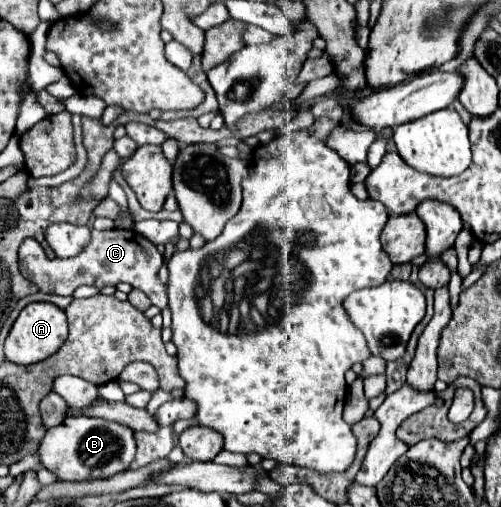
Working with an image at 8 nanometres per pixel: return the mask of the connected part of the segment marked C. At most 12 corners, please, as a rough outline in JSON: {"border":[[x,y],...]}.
{"border":[[125,229],[91,231],[73,259],[47,259],[35,239],[19,271],[43,293],[129,283],[167,307],[163,255]]}

